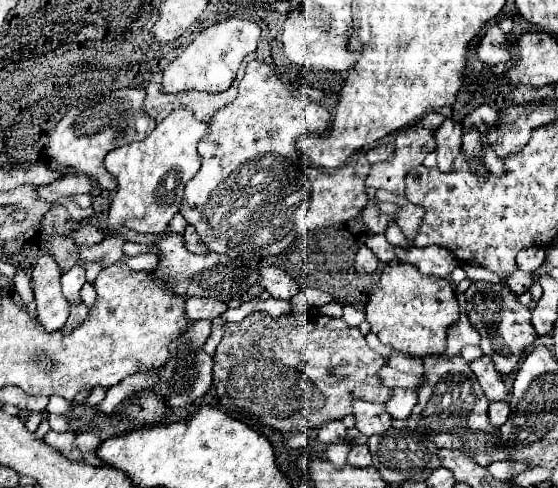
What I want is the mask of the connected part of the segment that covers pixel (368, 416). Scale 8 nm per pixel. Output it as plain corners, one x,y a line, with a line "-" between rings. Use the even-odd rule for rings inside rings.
355,399
353,413
355,413
355,419
357,419
355,427
367,437
383,435
393,423
391,415
387,413
385,405
381,405
381,403
367,403
367,401

